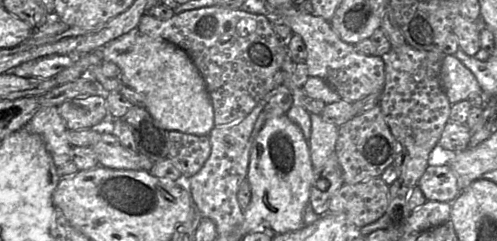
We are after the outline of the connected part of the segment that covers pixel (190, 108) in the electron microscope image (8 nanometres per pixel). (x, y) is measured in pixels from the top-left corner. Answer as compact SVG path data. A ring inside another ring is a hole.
M136 29L104 46L76 56L74 63L54 76L58 85L87 75L89 68L111 61L121 69L122 83L145 98L145 108L167 131L178 130L193 135L209 135L214 128L214 109L205 81L190 56L179 46L152 38Z

